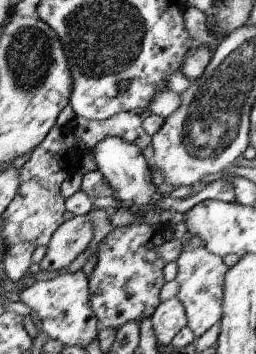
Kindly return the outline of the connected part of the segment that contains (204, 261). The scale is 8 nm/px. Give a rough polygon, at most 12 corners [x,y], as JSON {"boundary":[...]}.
{"boundary":[[187,233],[176,259],[186,326],[199,338],[222,316],[222,257]]}

